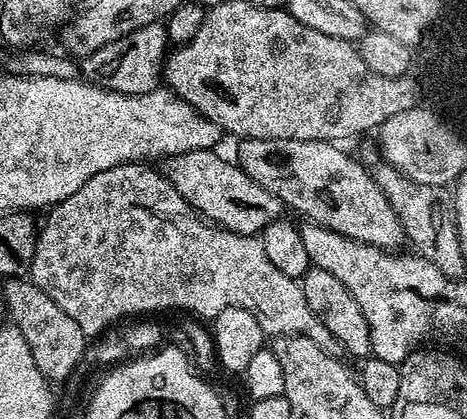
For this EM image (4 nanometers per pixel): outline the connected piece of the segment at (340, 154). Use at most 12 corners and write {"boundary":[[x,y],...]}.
{"boundary":[[239,139],[238,167],[307,221],[398,250],[373,175],[337,143]]}

